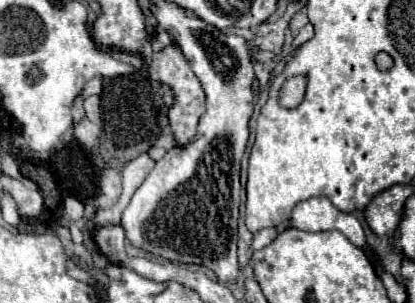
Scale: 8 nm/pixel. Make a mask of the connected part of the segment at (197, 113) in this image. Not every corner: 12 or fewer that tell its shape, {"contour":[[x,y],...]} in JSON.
{"contour":[[177,45],[153,53],[151,79],[169,85],[179,147],[197,137],[205,91]]}

